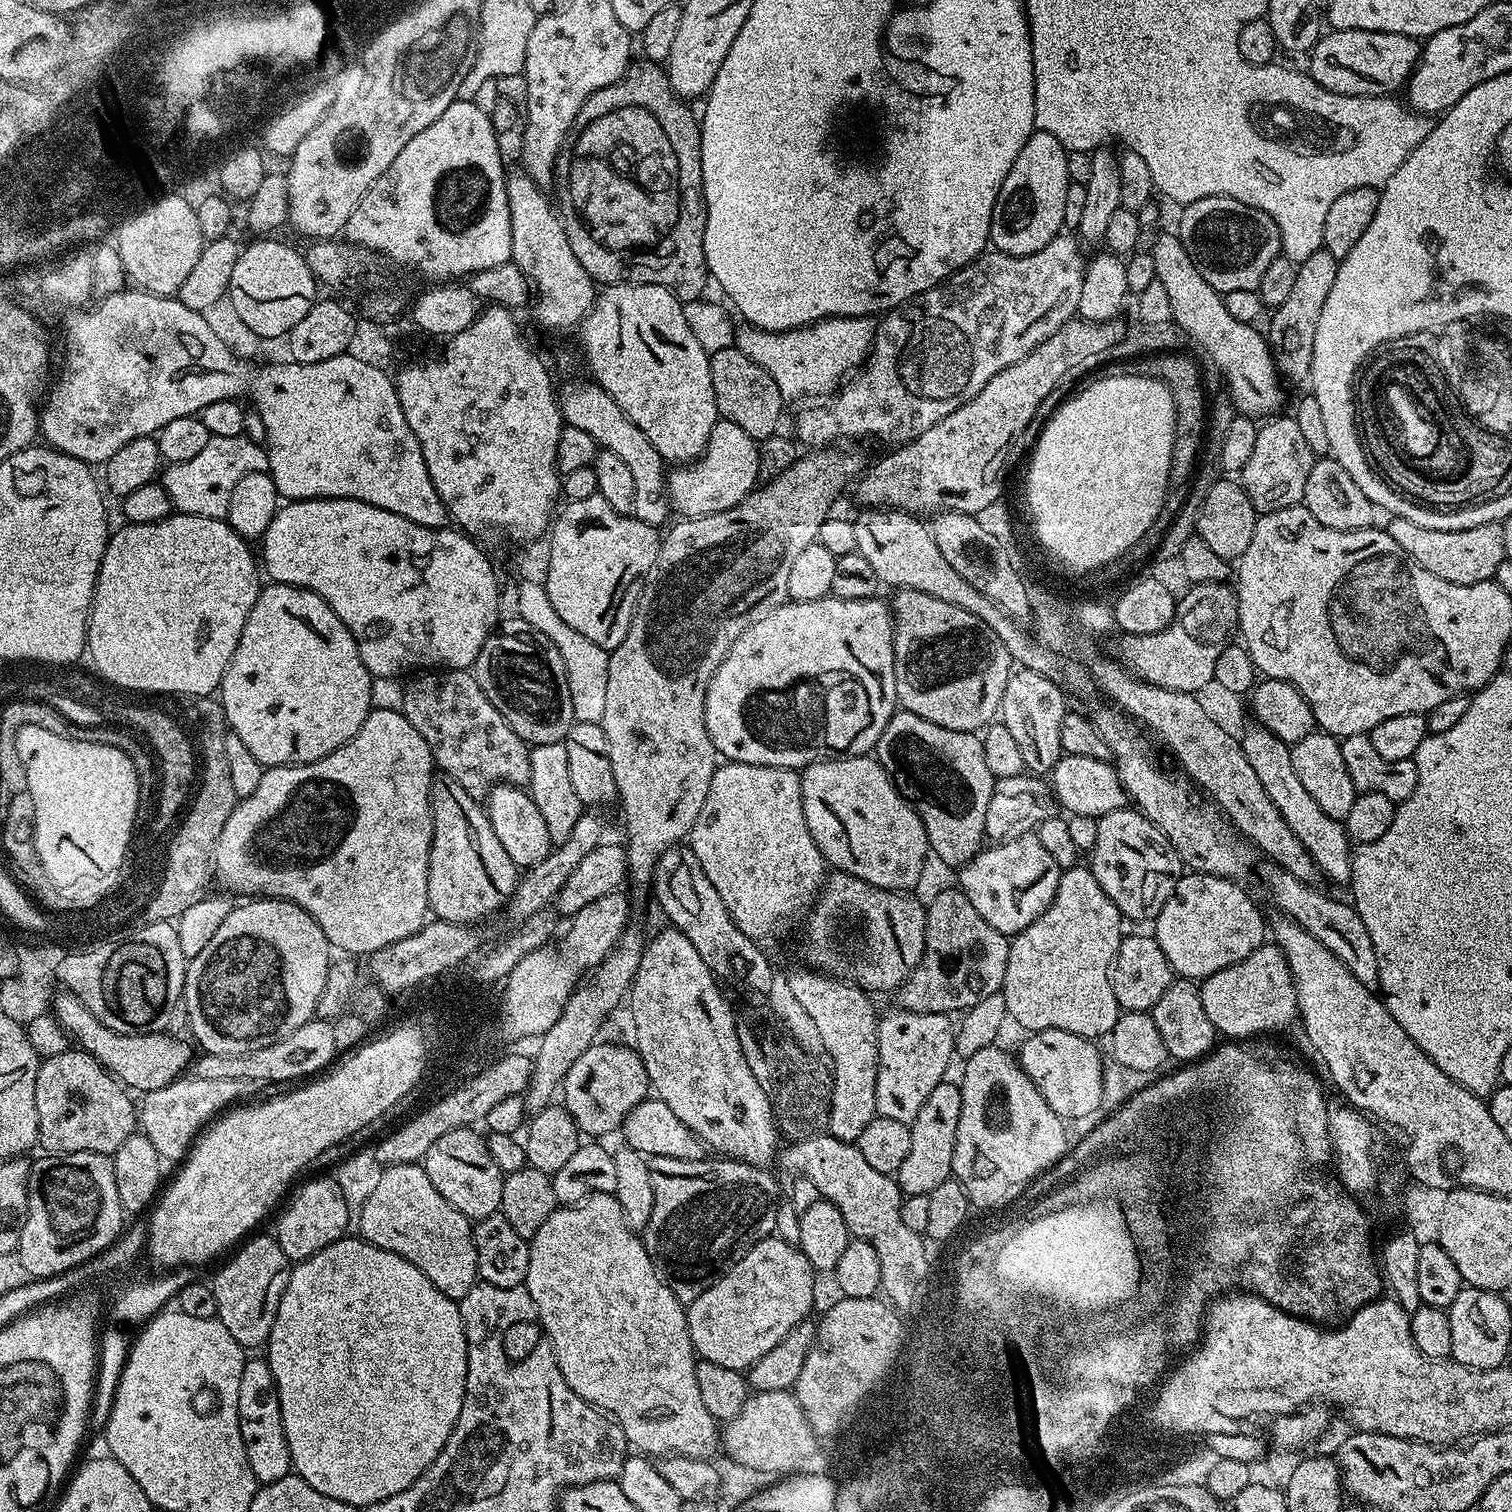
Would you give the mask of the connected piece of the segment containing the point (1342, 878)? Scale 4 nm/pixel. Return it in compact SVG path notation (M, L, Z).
M1259 726L1251 727L1243 729L1243 735L1239 738L1240 746L1245 752L1246 761L1250 762L1251 767L1257 772L1263 789L1270 796L1270 802L1278 808L1278 814L1282 814L1286 826L1290 826L1298 842L1306 846L1320 870L1321 877L1329 876L1334 883L1347 885L1352 878L1352 857L1348 833L1344 831L1343 823L1323 812L1318 802L1314 802L1314 798L1310 798L1310 793L1302 787L1302 782L1298 782L1298 774L1294 774L1290 745L1270 730Z

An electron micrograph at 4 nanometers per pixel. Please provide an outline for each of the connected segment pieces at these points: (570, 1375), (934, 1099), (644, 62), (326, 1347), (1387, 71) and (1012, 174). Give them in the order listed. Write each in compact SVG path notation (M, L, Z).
M599 1192L596 1196L589 1196L587 1200L571 1206L557 1207L555 1212L538 1226L538 1234L534 1234L528 1245L530 1250L530 1266L526 1270L526 1278L523 1287L527 1288L530 1298L536 1307L536 1318L539 1327L544 1327L543 1335L550 1343L556 1355L558 1370L562 1370L562 1378L588 1404L593 1404L601 1412L609 1415L615 1420L616 1425L624 1431L624 1437L628 1439L629 1445L637 1453L647 1454L652 1458L662 1456L689 1456L690 1458L715 1457L717 1448L722 1444L722 1432L718 1422L706 1410L702 1403L702 1394L698 1394L698 1378L696 1377L696 1351L692 1349L690 1342L690 1330L688 1329L688 1313L685 1305L666 1286L666 1282L656 1273L656 1267L650 1262L650 1254L646 1254L643 1239L631 1228L622 1214L622 1206L618 1206L615 1195L607 1192Z
M943 1082L934 1087L910 1127L910 1154L894 1174L904 1196L926 1196L934 1186L942 1186L952 1176L954 1142L958 1134L958 1114L962 1114L962 1094L955 1083Z
M647 58L637 59L629 64L628 73L618 82L590 94L578 110L578 118L574 118L564 147L556 157L554 173L555 199L558 201L558 212L564 222L566 238L570 242L570 250L574 250L574 258L582 262L586 274L590 274L597 285L609 284L661 284L675 291L676 297L682 302L699 300L705 295L704 287L710 284L710 273L706 254L704 253L704 235L708 211L704 201L704 179L702 178L702 158L700 157L700 124L698 116L687 108L685 101L676 95L670 86L667 71L657 61Z
M356 1234L345 1235L343 1240L318 1250L318 1254L299 1261L289 1271L286 1290L282 1294L282 1302L278 1302L278 1314L268 1335L266 1351L268 1365L278 1386L282 1426L286 1430L286 1442L295 1475L310 1482L318 1494L326 1494L326 1498L338 1498L338 1502L367 1506L382 1502L394 1494L402 1494L402 1490L409 1488L436 1461L458 1422L458 1414L462 1414L468 1347L459 1303L442 1294L442 1290L438 1290L438 1286L434 1286L434 1282L430 1282L430 1278L426 1278L418 1266L406 1262L406 1258L390 1250L374 1246Z
M1332 30L1321 35L1320 40L1312 48L1307 57L1308 65L1306 71L1309 76L1318 82L1326 90L1334 94L1346 94L1347 96L1387 96L1395 93L1395 88L1403 89L1407 85L1408 79L1420 62L1422 44L1417 37L1406 34L1386 34L1385 32L1371 32L1370 30L1342 30L1341 32Z
M1034 130L1026 138L1026 146L1018 150L1014 166L1002 182L1002 190L994 202L990 222L990 244L995 251L1011 256L1034 254L1055 236L1061 235L1066 214L1066 190L1069 186L1066 158L1068 151L1054 134Z

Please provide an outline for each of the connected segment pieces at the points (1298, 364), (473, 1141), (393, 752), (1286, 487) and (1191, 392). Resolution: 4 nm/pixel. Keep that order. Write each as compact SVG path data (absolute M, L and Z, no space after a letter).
M1318 251L1302 261L1296 269L1294 287L1290 298L1272 313L1272 321L1266 327L1266 339L1272 349L1272 357L1281 377L1288 380L1308 380L1310 362L1314 358L1314 330L1318 326L1318 317L1322 315L1322 306L1326 306L1326 294L1334 286L1338 262L1329 252Z
M455 1128L450 1134L442 1134L442 1138L426 1150L422 1161L424 1172L430 1182L434 1182L434 1190L472 1222L500 1211L505 1177L491 1157L485 1137L476 1132L479 1131L472 1128Z
M373 708L368 713L366 722L362 722L362 726L358 730L358 734L354 734L354 738L350 738L348 744L338 746L338 750L334 750L330 754L326 754L326 758L322 758L318 762L310 762L309 764L281 764L272 766L265 771L264 777L258 782L258 790L254 790L254 794L243 797L237 803L236 808L230 814L230 818L226 818L226 826L222 826L222 834L216 843L216 851L214 853L214 880L218 885L221 884L223 891L228 894L241 892L244 898L279 898L281 900L291 900L299 908L304 908L314 918L314 922L318 922L318 926L322 926L322 934L326 934L329 945L333 949L341 948L341 953L347 954L352 958L366 958L374 950L382 950L382 946L390 946L394 942L402 942L402 938L410 938L410 934L418 934L418 930L422 930L426 921L430 916L428 906L428 859L430 858L430 846L432 845L432 782L434 779L434 765L432 755L430 754L430 746L426 746L426 738L422 738L422 734L418 734L418 730L414 730L414 726L410 726L410 722L404 717L403 712L395 712L394 710L378 710Z
M1277 415L1271 422L1259 425L1254 450L1251 451L1246 466L1238 474L1240 487L1260 514L1297 507L1304 499L1306 478L1310 478L1314 463L1310 445L1306 442L1306 434L1302 434L1295 418L1284 415Z
M1158 352L1151 356L1136 356L1131 361L1131 367L1136 370L1147 370L1156 379L1172 391L1176 403L1176 437L1172 451L1169 485L1173 489L1189 487L1198 461L1202 456L1202 445L1206 439L1206 400L1204 404L1204 384L1200 381L1200 368L1180 352Z

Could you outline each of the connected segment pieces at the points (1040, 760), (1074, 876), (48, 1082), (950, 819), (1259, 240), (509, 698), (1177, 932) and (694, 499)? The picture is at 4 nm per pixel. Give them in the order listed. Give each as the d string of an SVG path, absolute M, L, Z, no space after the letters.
M1017 667L1006 682L998 716L1020 747L1022 762L1029 773L1051 773L1052 767L1060 760L1062 718L1066 711L1064 699L1064 689L1058 687L1050 678L1029 668Z
M1091 867L1061 871L1051 906L1026 930L1015 933L1008 945L1002 995L1005 1013L1025 1033L1070 1030L1089 1038L1107 1037L1121 1014L1112 989L1112 959L1122 939L1122 917L1098 886Z
M69 1050L40 1060L34 1082L39 1147L48 1154L93 1152L111 1157L138 1128L138 1108L127 1095L124 1085L86 1051Z
M897 710L890 718L886 730L882 730L874 756L888 771L892 785L920 815L931 855L936 855L944 864L956 864L955 866L963 866L972 861L986 840L986 810L990 806L990 794L994 790L994 780L982 754L980 736L975 732L946 730L946 726L934 726L934 722L918 718L918 714Z
M1203 196L1181 212L1178 235L1202 278L1221 294L1230 290L1257 291L1263 272L1282 252L1280 231L1272 216L1229 196Z
M507 618L499 621L498 627L491 636L486 638L482 650L478 654L474 665L474 675L478 686L498 706L502 718L510 722L514 734L522 738L525 744L549 744L561 742L574 723L574 706L570 702L570 686L566 682L566 670L562 662L562 654L558 654L558 646L550 642L546 634L534 630L525 620L519 618Z
M1189 871L1178 882L1174 894L1170 894L1168 903L1162 906L1158 917L1158 939L1162 946L1162 954L1166 954L1177 977L1209 976L1218 968L1225 968L1237 960L1244 960L1248 953L1265 943L1264 920L1256 913L1255 902L1242 889L1232 888L1232 884L1233 881L1228 878L1217 878L1208 872Z
M723 418L716 421L703 454L695 462L673 468L676 469L673 472L671 469L666 476L668 498L671 507L675 511L677 508L684 518L718 514L738 506L738 502L754 491L762 476L757 441L752 440L746 430Z

